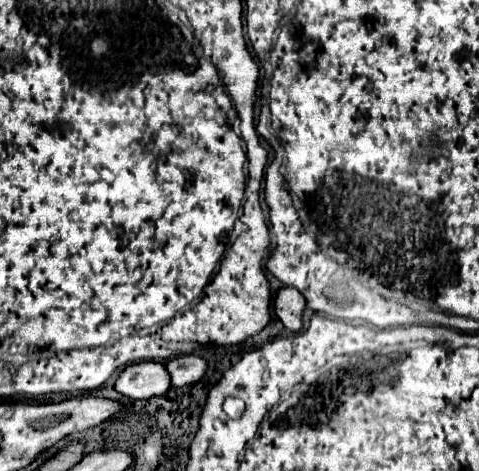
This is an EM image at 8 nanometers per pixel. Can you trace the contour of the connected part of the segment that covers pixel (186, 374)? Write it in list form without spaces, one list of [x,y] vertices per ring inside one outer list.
[[[187,354],[187,356],[177,356],[165,362],[165,368],[171,376],[171,386],[179,388],[185,384],[199,382],[207,370],[207,362],[195,354]]]

